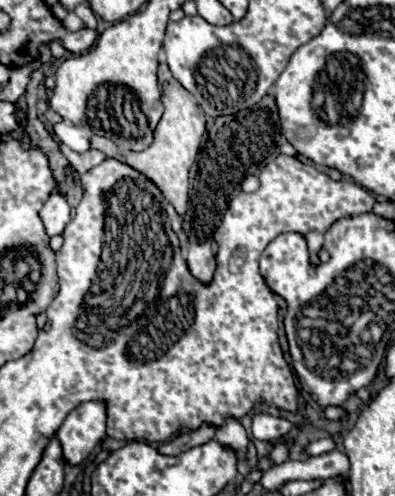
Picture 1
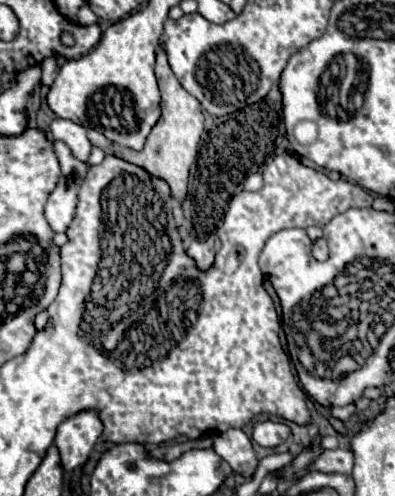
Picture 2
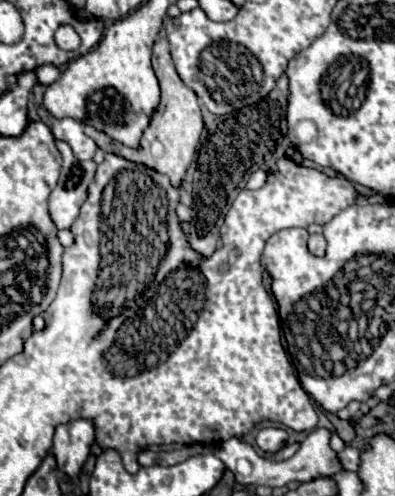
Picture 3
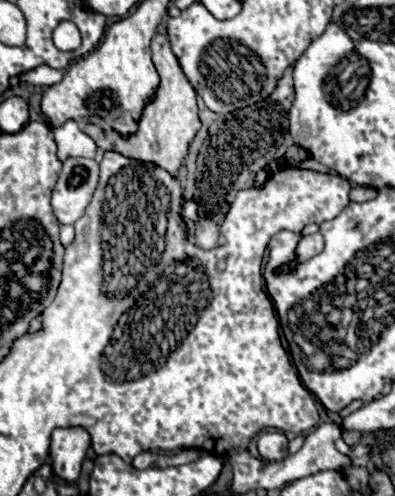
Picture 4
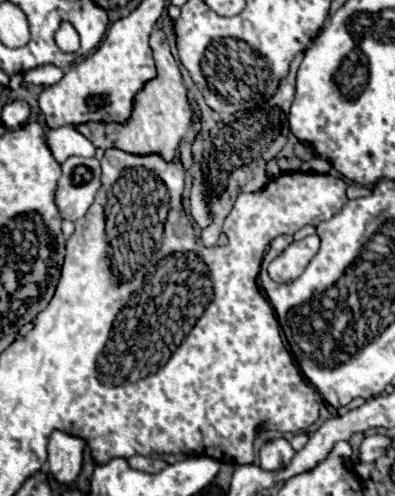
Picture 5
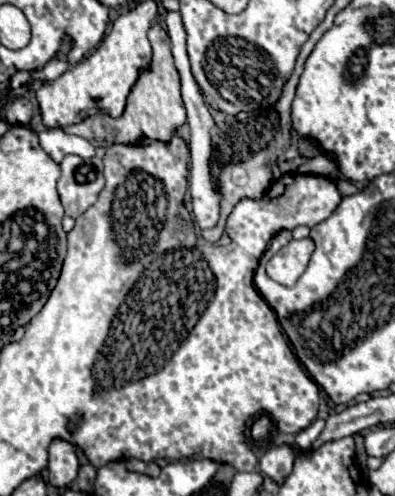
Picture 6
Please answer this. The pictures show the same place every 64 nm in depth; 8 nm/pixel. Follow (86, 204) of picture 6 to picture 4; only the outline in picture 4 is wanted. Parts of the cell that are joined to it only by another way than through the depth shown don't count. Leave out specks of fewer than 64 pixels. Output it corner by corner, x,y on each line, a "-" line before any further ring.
68,158
52,192
52,208
60,224
74,224
98,186
98,166
92,158

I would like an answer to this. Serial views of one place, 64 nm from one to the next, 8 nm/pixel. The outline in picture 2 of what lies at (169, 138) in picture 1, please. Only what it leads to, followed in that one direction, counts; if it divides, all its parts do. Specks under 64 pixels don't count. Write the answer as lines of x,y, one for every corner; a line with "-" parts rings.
158,50
156,52
156,78
158,78
158,86
162,92
162,116
158,118
156,126
152,128
152,132
146,138
144,150
134,152
130,148
124,148
120,144
110,142
104,134
96,132
96,130
88,130
88,138
94,146
98,146
100,150
104,150
106,154
114,154
120,156
126,162
132,162
136,166
142,166
144,170
148,170
152,176
162,178
170,184
172,196
184,200
186,196
186,186
188,186
188,170
194,164
196,156
198,156
198,142
201,140
204,129
204,114
200,110
200,102
182,88
182,84
178,82
178,78
174,76
168,60
166,60
166,52

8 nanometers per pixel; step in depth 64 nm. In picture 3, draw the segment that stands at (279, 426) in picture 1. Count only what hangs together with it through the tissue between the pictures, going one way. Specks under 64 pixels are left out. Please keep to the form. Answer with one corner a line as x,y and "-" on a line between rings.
264,428
256,436
256,444
260,446
260,450
270,452
270,454
280,452
282,446
286,444
286,440
288,440
288,434
282,428

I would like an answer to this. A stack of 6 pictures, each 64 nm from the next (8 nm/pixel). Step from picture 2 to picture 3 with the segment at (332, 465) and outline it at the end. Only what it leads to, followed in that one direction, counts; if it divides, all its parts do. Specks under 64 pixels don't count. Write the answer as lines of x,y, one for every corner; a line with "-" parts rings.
346,446
342,452
338,452
344,470
356,470
360,466
360,448

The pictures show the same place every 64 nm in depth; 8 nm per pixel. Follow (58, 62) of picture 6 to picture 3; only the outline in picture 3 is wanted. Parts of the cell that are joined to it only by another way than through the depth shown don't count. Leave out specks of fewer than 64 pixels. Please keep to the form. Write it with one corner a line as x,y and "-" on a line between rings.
46,64
46,66
38,66
38,68
34,70
34,74
36,74
36,80
38,80
40,84
50,86
52,82
56,82
56,80
60,78
60,68

